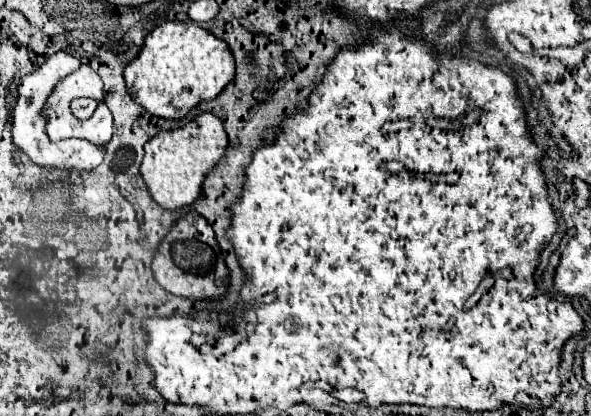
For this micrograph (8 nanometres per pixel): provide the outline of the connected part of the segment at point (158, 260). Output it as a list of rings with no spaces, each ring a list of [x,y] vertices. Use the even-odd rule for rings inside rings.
[[[187,212],[181,216],[169,230],[169,234],[161,240],[155,256],[153,256],[153,276],[155,280],[171,294],[177,296],[187,296],[193,300],[203,300],[203,298],[217,298],[227,290],[227,266],[223,260],[223,254],[217,246],[215,232],[199,216],[197,212]]]

